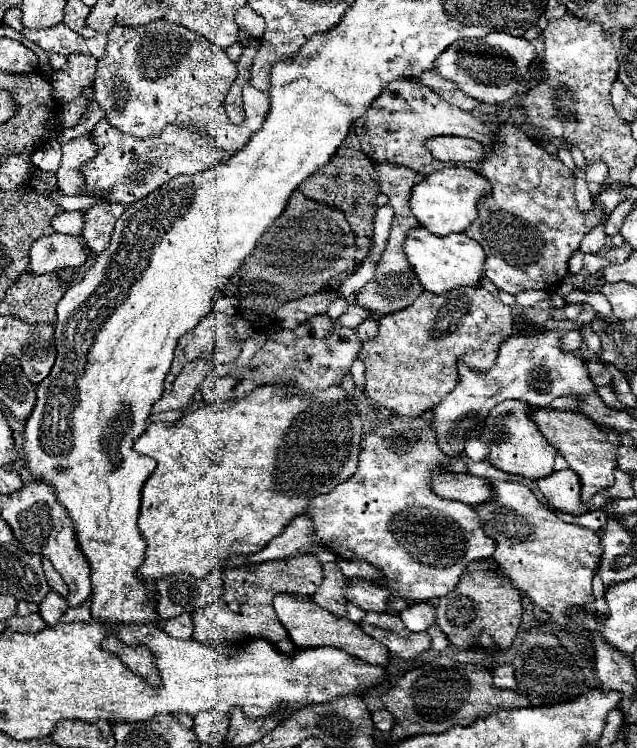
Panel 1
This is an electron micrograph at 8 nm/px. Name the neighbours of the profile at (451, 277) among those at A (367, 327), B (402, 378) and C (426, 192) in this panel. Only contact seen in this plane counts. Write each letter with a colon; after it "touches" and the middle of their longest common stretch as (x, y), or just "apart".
A: apart
B: touches (451, 290)
C: touches (440, 235)

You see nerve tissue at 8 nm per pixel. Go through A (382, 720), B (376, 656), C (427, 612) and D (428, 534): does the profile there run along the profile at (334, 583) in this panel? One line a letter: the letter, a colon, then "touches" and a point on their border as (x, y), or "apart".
A: apart
B: touches (325, 608)
C: apart
D: touches (347, 591)

